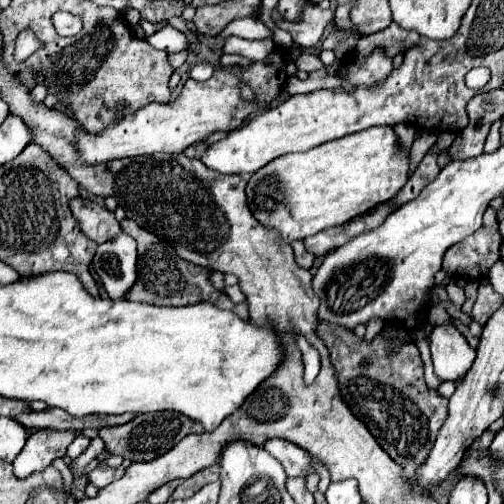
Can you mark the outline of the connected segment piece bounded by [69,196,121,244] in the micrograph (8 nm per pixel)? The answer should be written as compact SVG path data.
M77 196L69 202L69 208L71 208L73 216L77 218L81 232L97 244L101 244L121 232L121 226L115 220L115 214L97 202Z

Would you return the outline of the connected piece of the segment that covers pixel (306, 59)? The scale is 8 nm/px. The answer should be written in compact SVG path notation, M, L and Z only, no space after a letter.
M303 52L297 60L295 60L295 66L299 70L305 70L305 72L313 72L313 70L319 70L323 68L323 62L319 60L319 56L313 56L313 54L307 54Z

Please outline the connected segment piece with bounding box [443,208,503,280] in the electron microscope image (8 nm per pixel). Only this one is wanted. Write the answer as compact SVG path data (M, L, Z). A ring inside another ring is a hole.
M493 208L485 212L483 226L469 238L453 244L443 256L443 268L459 278L485 278L489 268L499 260L503 238L497 230Z

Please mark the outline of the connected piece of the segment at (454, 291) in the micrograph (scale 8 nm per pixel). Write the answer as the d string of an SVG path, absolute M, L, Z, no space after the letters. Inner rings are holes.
M450 282L445 289L452 304L454 304L458 309L461 309L462 305L466 301L463 289L459 288L454 282Z

